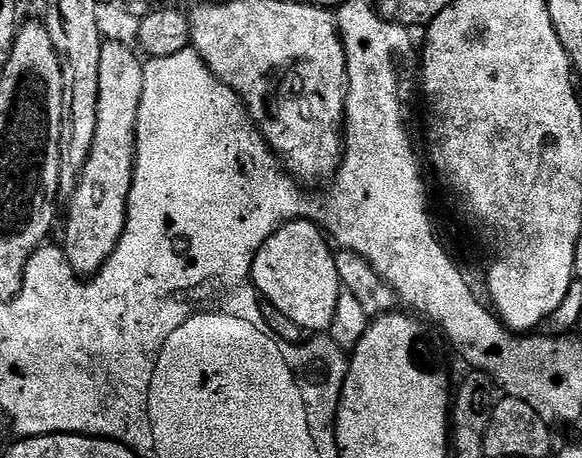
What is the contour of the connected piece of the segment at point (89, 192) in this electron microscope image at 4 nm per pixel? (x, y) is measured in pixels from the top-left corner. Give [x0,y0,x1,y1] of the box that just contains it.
[63,39,143,278]

